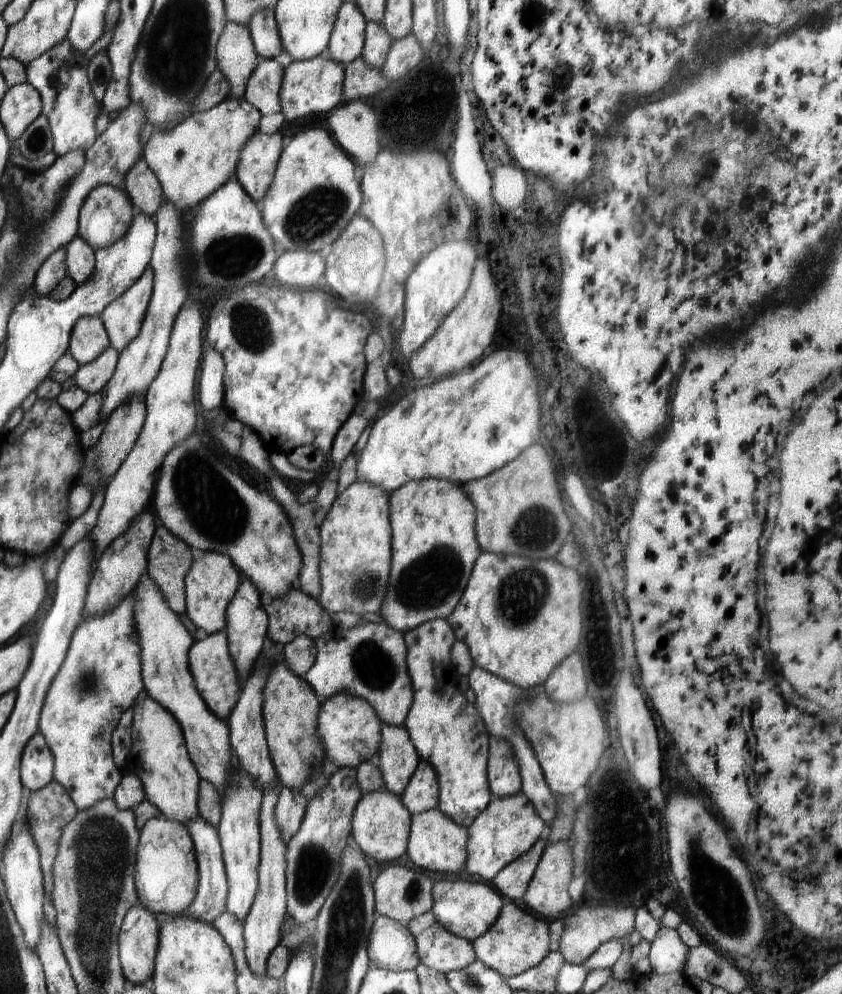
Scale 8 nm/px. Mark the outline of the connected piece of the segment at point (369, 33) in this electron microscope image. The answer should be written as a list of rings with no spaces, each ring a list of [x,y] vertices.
[[[367,22],[362,58],[367,65],[381,70],[392,43],[392,38],[382,23]]]

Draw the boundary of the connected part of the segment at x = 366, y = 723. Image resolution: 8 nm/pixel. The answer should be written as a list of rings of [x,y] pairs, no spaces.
[[[339,692],[321,703],[317,716],[317,732],[325,746],[325,756],[330,767],[356,769],[360,763],[377,758],[381,745],[382,722],[372,705],[363,698]]]

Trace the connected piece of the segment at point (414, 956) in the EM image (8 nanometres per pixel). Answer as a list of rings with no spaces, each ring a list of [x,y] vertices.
[[[377,915],[374,919],[367,949],[370,963],[376,963],[383,969],[407,971],[414,969],[419,963],[415,938],[411,935],[407,925],[384,915]]]

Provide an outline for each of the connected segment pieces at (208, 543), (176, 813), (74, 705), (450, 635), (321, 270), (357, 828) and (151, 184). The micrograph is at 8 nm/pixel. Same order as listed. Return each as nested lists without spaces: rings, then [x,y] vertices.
[[[196,434],[189,435],[178,446],[172,447],[172,450],[169,450],[168,454],[164,457],[159,477],[155,482],[151,506],[158,518],[158,522],[162,523],[173,535],[187,542],[193,551],[196,553],[216,551],[217,553],[228,555],[228,558],[233,562],[234,566],[244,572],[247,578],[258,588],[259,592],[262,592],[264,595],[268,595],[273,599],[282,599],[289,593],[291,588],[297,585],[303,558],[299,551],[299,546],[297,545],[295,530],[283,506],[268,493],[257,491],[252,485],[244,482],[237,474],[224,466],[212,452],[206,452],[206,446],[200,442],[200,438],[198,438]]]
[[[146,697],[130,711],[134,726],[131,732],[131,753],[128,763],[134,766],[136,776],[142,781],[146,800],[171,821],[188,825],[199,818],[198,793],[201,776],[197,773],[180,723],[174,715],[153,698]]]
[[[134,592],[126,597],[111,613],[82,621],[76,627],[62,666],[46,693],[39,718],[39,731],[47,739],[54,754],[54,780],[67,790],[80,811],[113,798],[124,777],[115,760],[112,760],[112,730],[118,728],[118,718],[122,716],[122,712],[128,712],[128,708],[144,688],[142,648],[134,618],[133,594]]]
[[[446,619],[426,621],[414,630],[404,633],[407,646],[407,667],[414,689],[413,703],[404,727],[408,731],[419,758],[429,762],[437,772],[439,780],[437,808],[457,825],[469,827],[494,798],[487,777],[490,734],[478,709],[466,700],[465,693],[460,691],[452,680],[454,664],[450,660],[450,650],[456,639],[453,628]]]
[[[303,250],[279,251],[279,255],[275,260],[273,270],[276,280],[278,280],[280,284],[284,284],[284,286],[300,286],[302,290],[312,289],[314,284],[316,284],[316,286],[319,285],[318,281],[320,280],[320,277],[325,273],[324,256],[323,254]]]
[[[380,789],[364,793],[353,814],[351,835],[366,855],[369,854],[379,863],[383,860],[392,862],[407,852],[411,818],[411,812],[393,792]]]
[[[140,158],[140,161],[128,172],[124,190],[137,212],[146,213],[153,218],[158,212],[157,208],[164,202],[160,181],[144,158]]]

